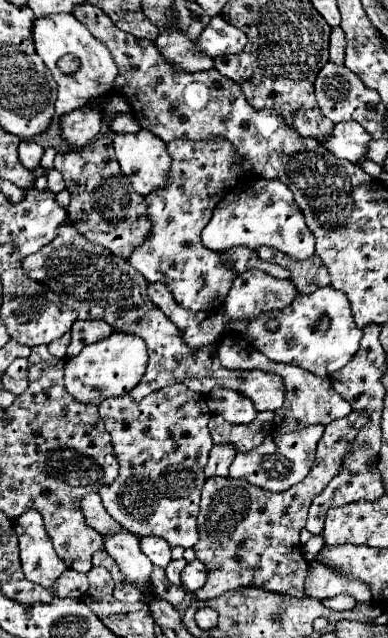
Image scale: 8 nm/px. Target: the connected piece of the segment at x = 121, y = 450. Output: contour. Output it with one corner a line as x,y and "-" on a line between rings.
175,383
149,393
139,403
131,399
131,395
121,395
115,401
113,397
105,399
99,405
99,415
107,431
111,433
115,455
121,465
117,479
109,487
103,487
99,491
107,513
117,523
123,523
125,529
133,531
139,537
157,535
157,537
163,537
169,545
181,545
185,549
193,547
193,543
199,539
197,513
199,513
201,489
207,479
203,473
203,467
213,447
209,427
207,427
207,421
211,417
207,409
207,399
201,397
201,393
187,389
183,383
179,385

